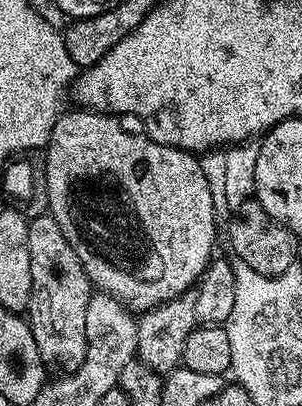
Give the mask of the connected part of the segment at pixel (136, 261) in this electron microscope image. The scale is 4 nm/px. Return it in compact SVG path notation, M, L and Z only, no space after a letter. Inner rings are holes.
M66 111L57 117L43 152L49 212L59 222L67 242L71 242L71 250L79 254L79 262L83 262L94 289L106 292L130 312L140 314L190 291L214 259L213 243L219 229L210 187L194 153L155 142L140 131L128 132L116 115L77 111L81 112Z

